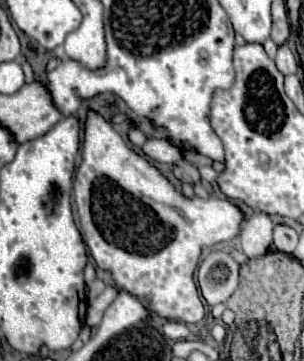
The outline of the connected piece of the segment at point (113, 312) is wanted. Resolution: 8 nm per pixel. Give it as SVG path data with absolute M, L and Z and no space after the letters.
M119 292L115 302L105 310L101 326L97 328L97 334L93 336L93 340L99 344L105 344L115 334L125 332L127 328L143 320L147 320L145 308L141 304L135 304L133 298L127 298L125 292Z

